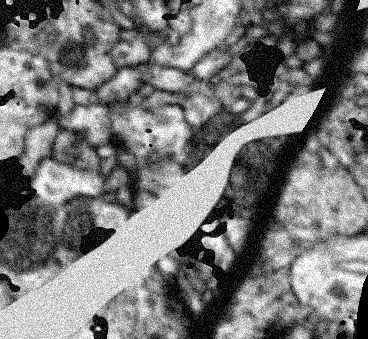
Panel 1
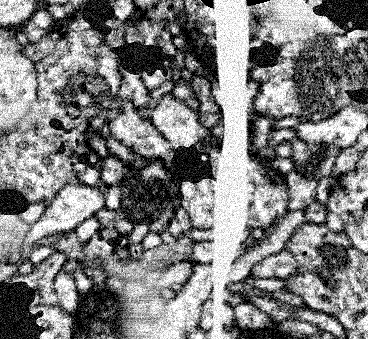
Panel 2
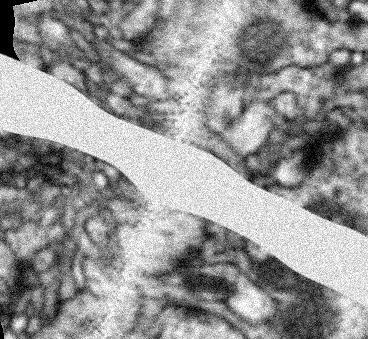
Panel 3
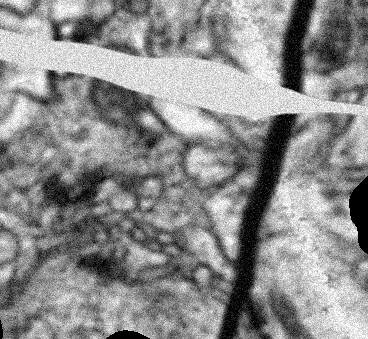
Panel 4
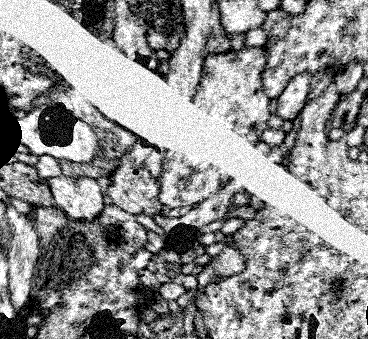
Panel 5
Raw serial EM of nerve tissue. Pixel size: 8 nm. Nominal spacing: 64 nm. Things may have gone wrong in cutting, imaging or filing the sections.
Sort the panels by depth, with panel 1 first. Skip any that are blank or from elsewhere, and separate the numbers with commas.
1, 2, 3, 4, 5

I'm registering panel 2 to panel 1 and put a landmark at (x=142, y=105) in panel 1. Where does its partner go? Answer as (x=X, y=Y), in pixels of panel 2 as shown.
(x=257, y=221)

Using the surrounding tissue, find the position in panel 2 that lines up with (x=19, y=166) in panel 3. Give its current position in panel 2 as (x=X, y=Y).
(x=117, y=322)

